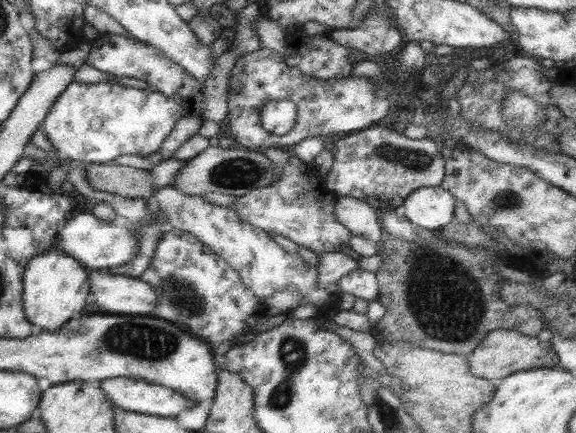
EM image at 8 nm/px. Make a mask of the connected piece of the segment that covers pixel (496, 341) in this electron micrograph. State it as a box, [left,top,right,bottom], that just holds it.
[467,330,559,382]

